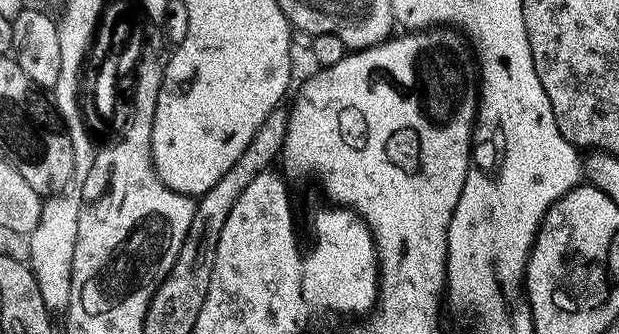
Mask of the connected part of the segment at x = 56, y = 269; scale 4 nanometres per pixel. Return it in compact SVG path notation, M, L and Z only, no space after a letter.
M58 193L46 198L41 205L39 225L35 225L35 229L28 235L31 247L28 263L39 281L39 293L43 293L43 301L53 313L64 312L71 297L71 269L81 209L78 196L69 194Z

